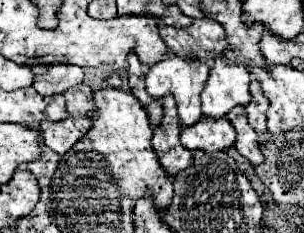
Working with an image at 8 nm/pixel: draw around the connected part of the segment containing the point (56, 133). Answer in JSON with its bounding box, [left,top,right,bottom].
[40,117,92,155]

